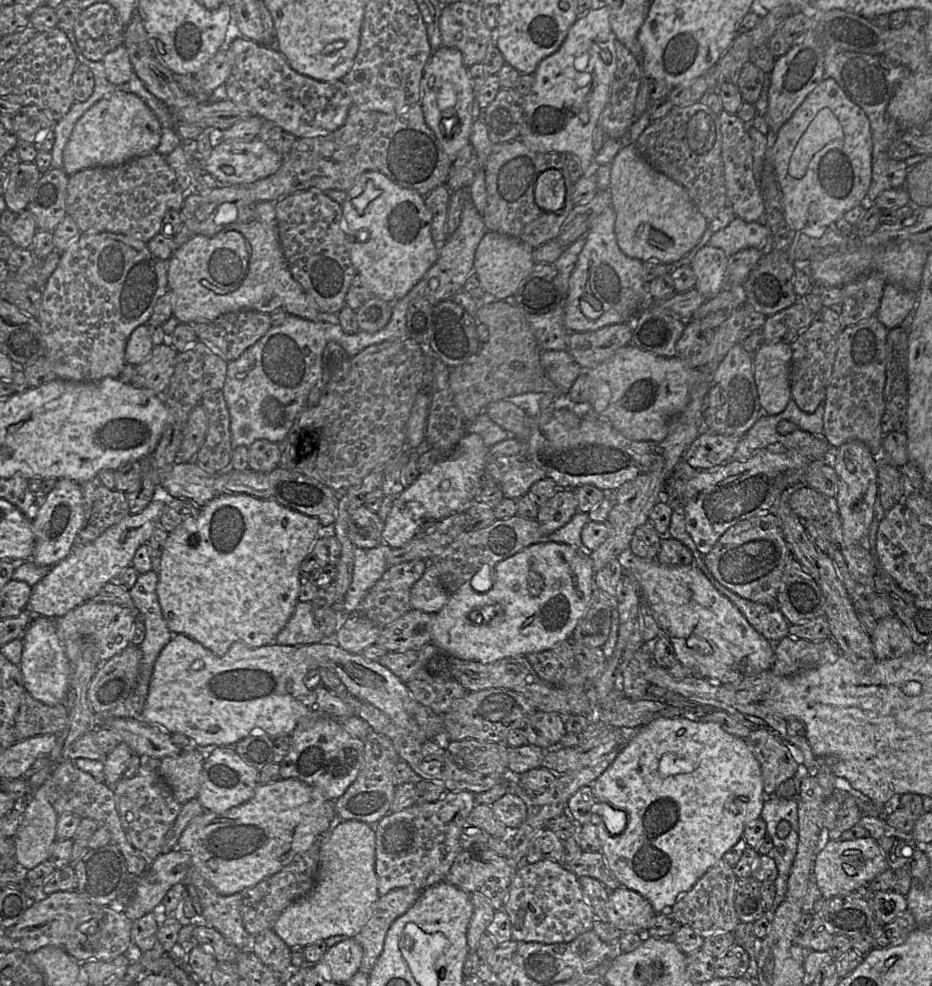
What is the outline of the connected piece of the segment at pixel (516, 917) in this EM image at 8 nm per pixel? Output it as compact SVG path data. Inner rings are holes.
M551 859L523 862L512 879L503 910L511 921L512 940L519 943L568 943L593 929L595 915L581 888L579 877Z

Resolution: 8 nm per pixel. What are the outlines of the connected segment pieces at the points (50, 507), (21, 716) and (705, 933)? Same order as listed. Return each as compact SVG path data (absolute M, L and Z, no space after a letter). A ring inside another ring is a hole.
M68 478L58 479L44 503L35 507L32 517L28 517L31 518L31 525L35 535L35 546L30 560L41 566L54 566L64 559L72 550L73 545L76 544L78 532L85 519L84 499L80 485Z
M26 691L15 718L15 737L21 741L41 734L61 733L68 722L66 703L47 705Z
M720 860L677 900L670 908L671 913L682 925L690 926L705 939L715 934L734 932L740 923L735 910L737 881L733 867L726 861Z

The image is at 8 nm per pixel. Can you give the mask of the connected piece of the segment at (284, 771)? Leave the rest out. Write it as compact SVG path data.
M333 717L302 719L290 735L290 747L280 763L280 777L296 778L318 788L328 801L344 794L356 779L364 758L364 741L350 735Z

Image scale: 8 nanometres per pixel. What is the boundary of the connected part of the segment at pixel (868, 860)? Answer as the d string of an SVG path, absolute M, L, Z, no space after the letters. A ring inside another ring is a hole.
M872 837L850 841L830 840L816 856L814 879L821 896L829 899L844 893L856 892L861 886L869 885L888 868L882 849Z

